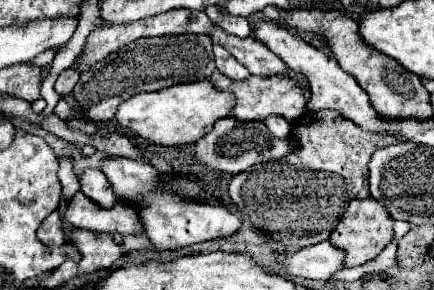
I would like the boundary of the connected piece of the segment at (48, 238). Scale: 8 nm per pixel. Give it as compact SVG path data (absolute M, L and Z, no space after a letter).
M53 211L51 215L45 217L45 221L41 223L41 227L37 231L37 237L47 247L61 247L67 241L65 221L63 221L63 217L61 217L59 211Z

